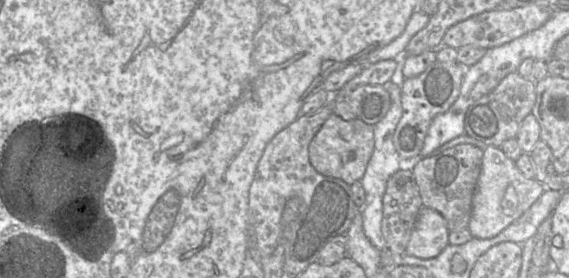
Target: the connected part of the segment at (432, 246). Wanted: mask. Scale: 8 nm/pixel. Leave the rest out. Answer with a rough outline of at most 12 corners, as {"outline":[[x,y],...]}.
{"outline":[[423,207],[405,254],[435,258],[449,244],[442,215]]}

